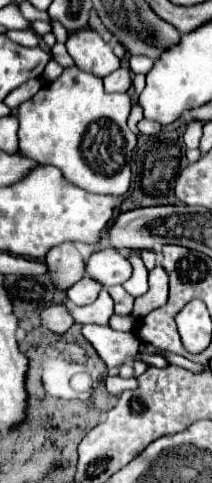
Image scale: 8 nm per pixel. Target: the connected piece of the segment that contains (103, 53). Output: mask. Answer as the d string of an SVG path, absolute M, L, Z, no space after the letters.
M90 28L70 32L66 48L68 54L74 58L74 64L84 72L106 76L120 68L120 60L112 52L112 46L104 42L102 36Z

